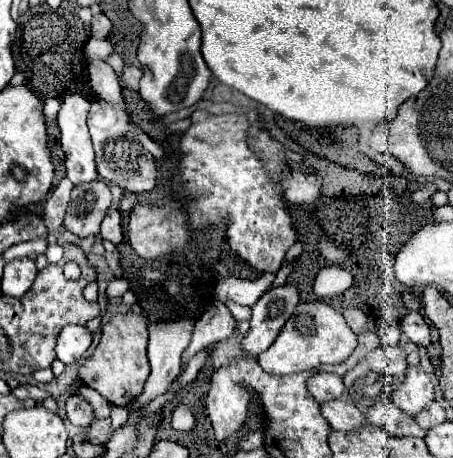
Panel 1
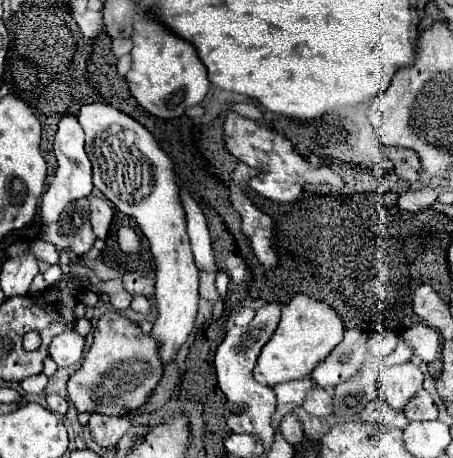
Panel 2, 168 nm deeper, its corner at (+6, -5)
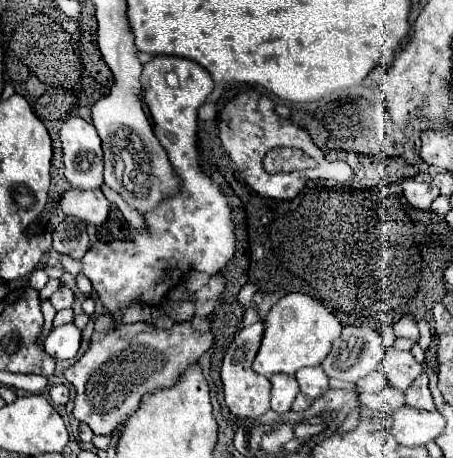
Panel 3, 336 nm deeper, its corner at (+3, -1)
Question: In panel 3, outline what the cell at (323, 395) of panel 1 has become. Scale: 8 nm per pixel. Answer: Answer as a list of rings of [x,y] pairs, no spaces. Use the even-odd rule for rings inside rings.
[[[273,375],[271,385],[271,409],[275,413],[287,413],[299,393],[297,379],[291,375]]]

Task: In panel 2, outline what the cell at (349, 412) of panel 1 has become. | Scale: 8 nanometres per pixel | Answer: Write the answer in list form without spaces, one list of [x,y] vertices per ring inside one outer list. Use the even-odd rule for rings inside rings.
[[[314,385],[312,389],[310,389],[310,393],[308,393],[308,397],[304,399],[304,405],[302,405],[304,409],[306,409],[306,413],[310,413],[310,415],[316,415],[316,417],[328,417],[328,415],[332,415],[332,397],[330,397],[330,393],[326,393],[322,387],[318,387],[318,385]]]

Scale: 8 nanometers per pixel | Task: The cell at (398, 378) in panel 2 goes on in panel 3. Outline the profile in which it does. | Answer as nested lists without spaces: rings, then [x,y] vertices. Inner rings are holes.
[[[387,349],[385,359],[379,365],[379,371],[387,377],[389,385],[397,391],[407,391],[411,383],[423,373],[421,363],[415,361],[411,351]]]

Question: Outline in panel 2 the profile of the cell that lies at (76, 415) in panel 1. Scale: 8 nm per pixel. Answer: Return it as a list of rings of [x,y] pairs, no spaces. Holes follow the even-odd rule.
[[[58,393],[46,395],[46,403],[48,403],[48,409],[54,411],[56,415],[60,415],[60,417],[64,417],[66,411],[68,411],[68,401],[64,397],[60,397]]]

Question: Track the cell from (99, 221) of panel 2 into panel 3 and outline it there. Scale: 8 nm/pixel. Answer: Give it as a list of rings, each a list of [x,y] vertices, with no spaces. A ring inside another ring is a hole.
[[[69,189],[63,197],[63,211],[91,225],[103,225],[107,221],[109,207],[111,203],[101,193],[101,189],[89,189],[89,191]]]

